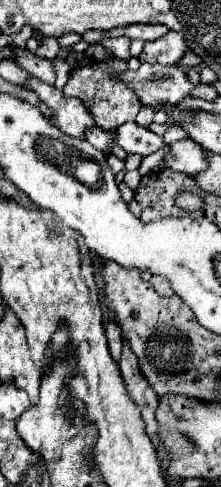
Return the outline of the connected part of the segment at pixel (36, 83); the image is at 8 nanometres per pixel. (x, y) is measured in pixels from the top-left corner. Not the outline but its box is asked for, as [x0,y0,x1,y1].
[25,78,95,138]

